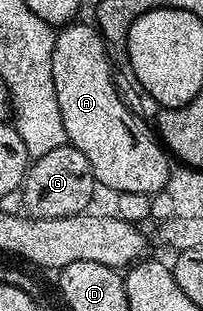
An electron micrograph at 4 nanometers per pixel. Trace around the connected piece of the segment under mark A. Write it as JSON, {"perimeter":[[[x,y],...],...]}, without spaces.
{"perimeter":[[[78,22],[63,26],[55,34],[52,53],[52,73],[58,94],[60,117],[64,121],[69,146],[80,149],[80,153],[88,157],[88,165],[92,165],[95,180],[101,186],[103,183],[111,193],[123,191],[157,196],[157,191],[162,193],[167,190],[172,170],[171,160],[156,138],[155,132],[122,104],[122,99],[114,88],[114,72],[102,36],[90,23],[88,25]]]}

